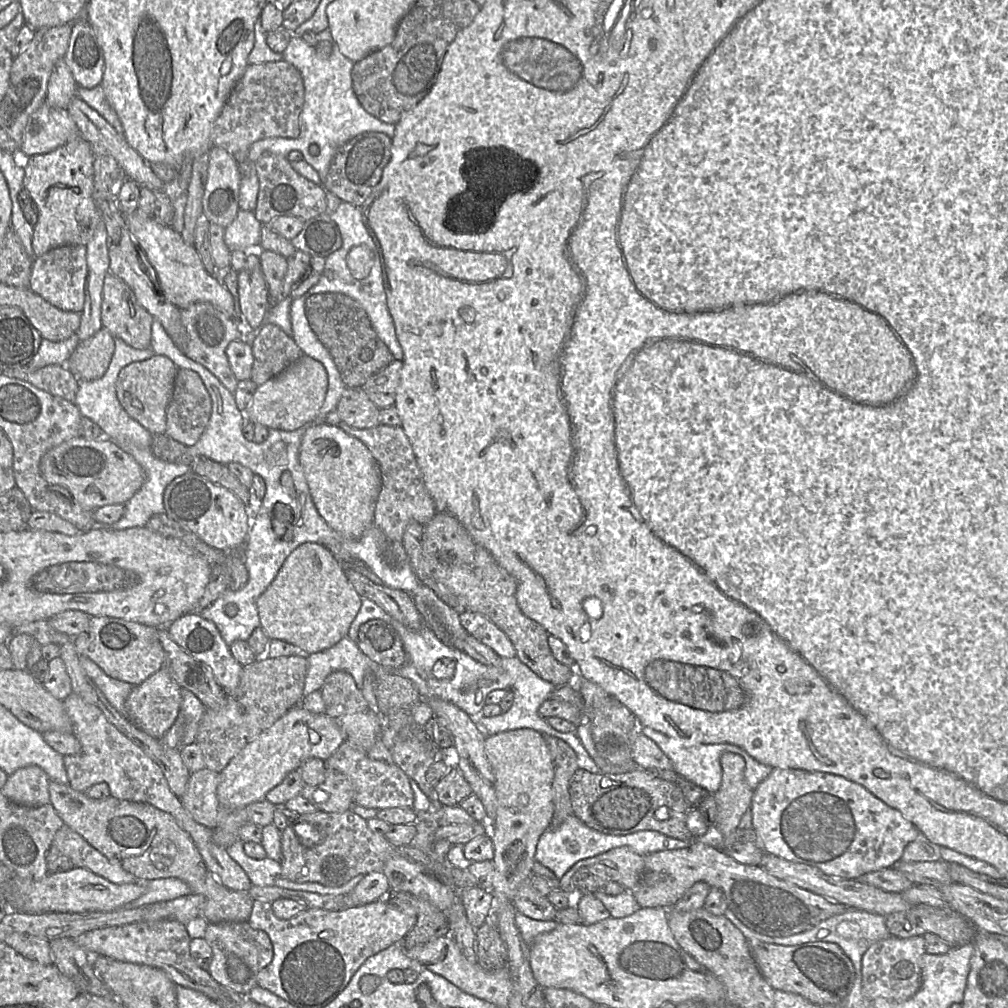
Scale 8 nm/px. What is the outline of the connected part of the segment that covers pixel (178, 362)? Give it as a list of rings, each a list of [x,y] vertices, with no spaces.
[[[154,320],[152,324],[150,348],[155,354],[169,358],[178,369],[189,369],[196,372],[207,388],[205,382],[206,376],[195,368],[195,364],[200,368],[201,365],[184,354],[184,352],[173,342],[158,320]]]

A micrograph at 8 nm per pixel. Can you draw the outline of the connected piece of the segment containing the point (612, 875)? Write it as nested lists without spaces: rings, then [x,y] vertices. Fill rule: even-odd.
[[[627,847],[614,848],[595,857],[577,862],[561,879],[559,879],[558,890],[570,893],[571,895],[579,896],[577,895],[577,886],[580,884],[575,883],[578,881],[585,881],[589,877],[594,877],[605,883],[609,881],[617,882],[624,887],[625,891],[632,891],[640,881],[643,872],[643,856],[638,855]]]

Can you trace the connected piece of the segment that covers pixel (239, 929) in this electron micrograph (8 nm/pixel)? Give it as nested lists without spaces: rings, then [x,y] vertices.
[[[246,922],[208,923],[203,937],[212,949],[212,959],[207,971],[219,984],[247,995],[257,986],[259,971],[273,959],[273,945],[262,930],[253,929]]]

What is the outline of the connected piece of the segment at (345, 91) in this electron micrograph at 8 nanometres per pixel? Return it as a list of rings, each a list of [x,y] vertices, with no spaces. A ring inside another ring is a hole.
[[[292,35],[282,56],[282,60],[300,72],[304,82],[304,104],[299,117],[300,134],[297,138],[268,137],[256,141],[248,151],[248,161],[254,163],[264,153],[286,158],[291,151],[298,150],[303,160],[318,172],[322,183],[337,150],[351,138],[370,131],[385,133],[390,138],[394,136],[395,124],[385,123],[372,116],[359,103],[352,85],[354,62],[340,52],[334,40],[321,40],[316,46],[311,46],[301,36]],[[313,144],[320,150],[316,155],[309,151]]]

